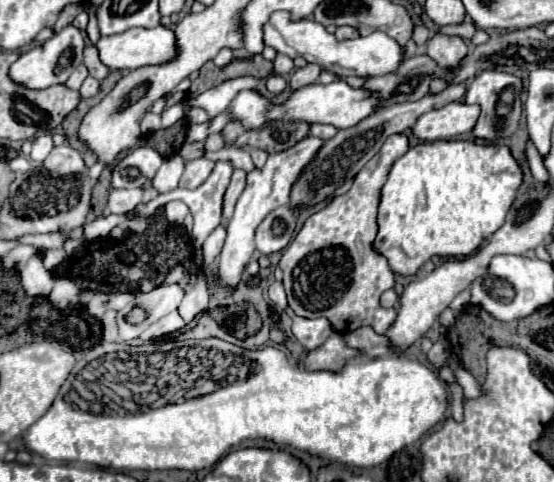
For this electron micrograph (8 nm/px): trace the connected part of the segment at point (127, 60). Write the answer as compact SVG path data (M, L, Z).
M156 26L156 28L132 28L122 34L112 34L112 36L102 36L96 44L100 62L108 66L110 70L134 70L140 66L156 64L156 62L166 62L176 54L176 38L170 28Z

